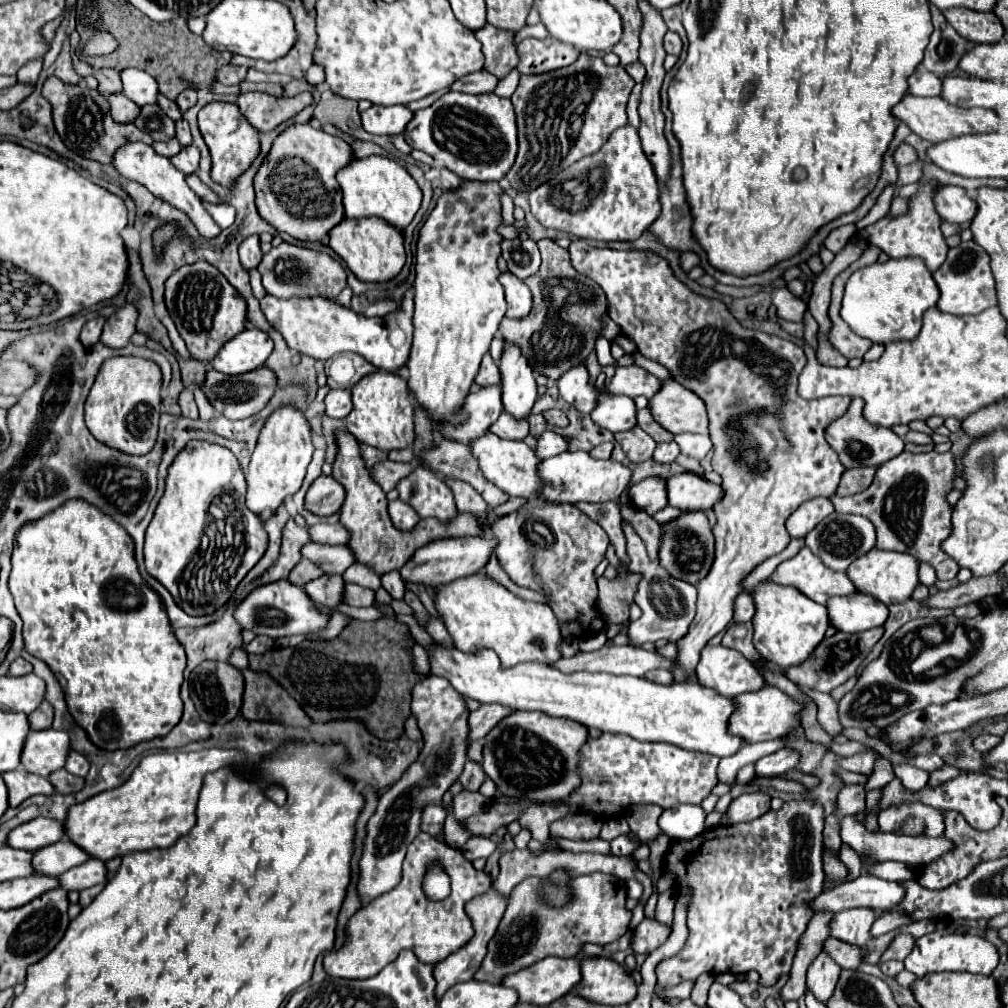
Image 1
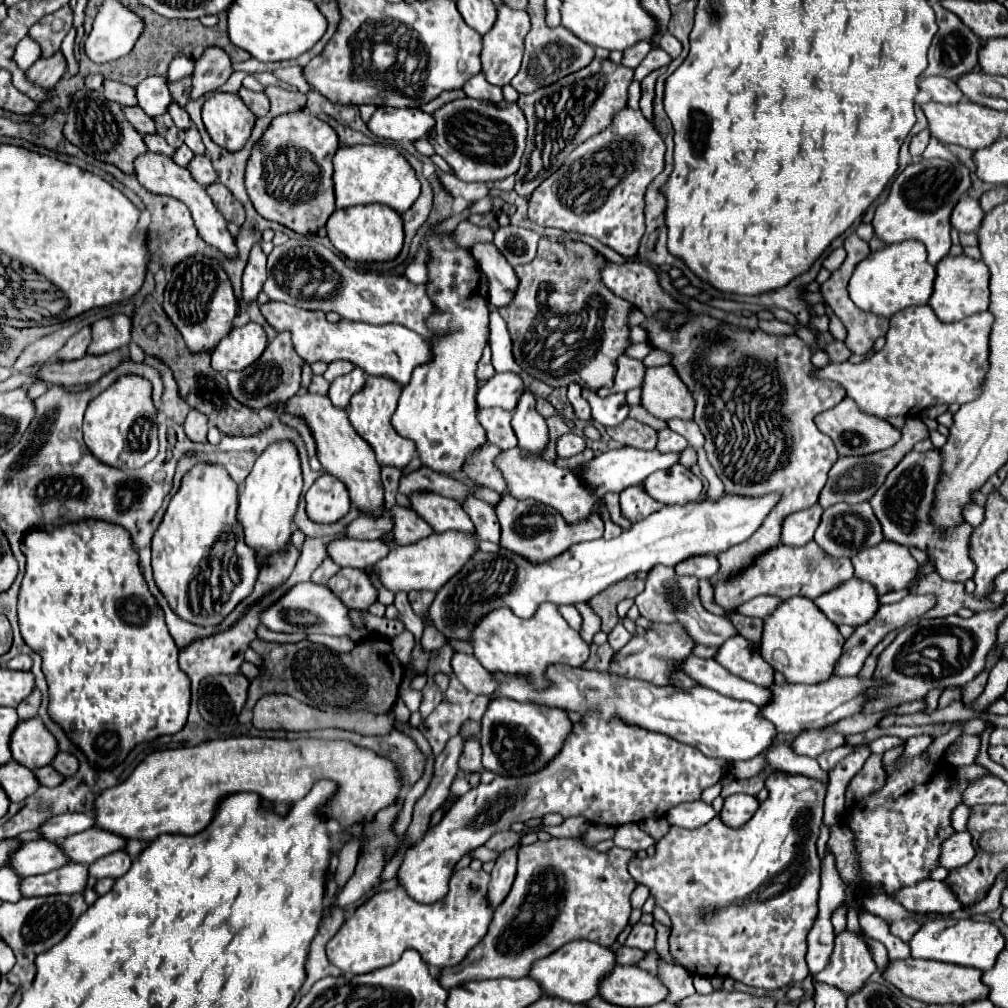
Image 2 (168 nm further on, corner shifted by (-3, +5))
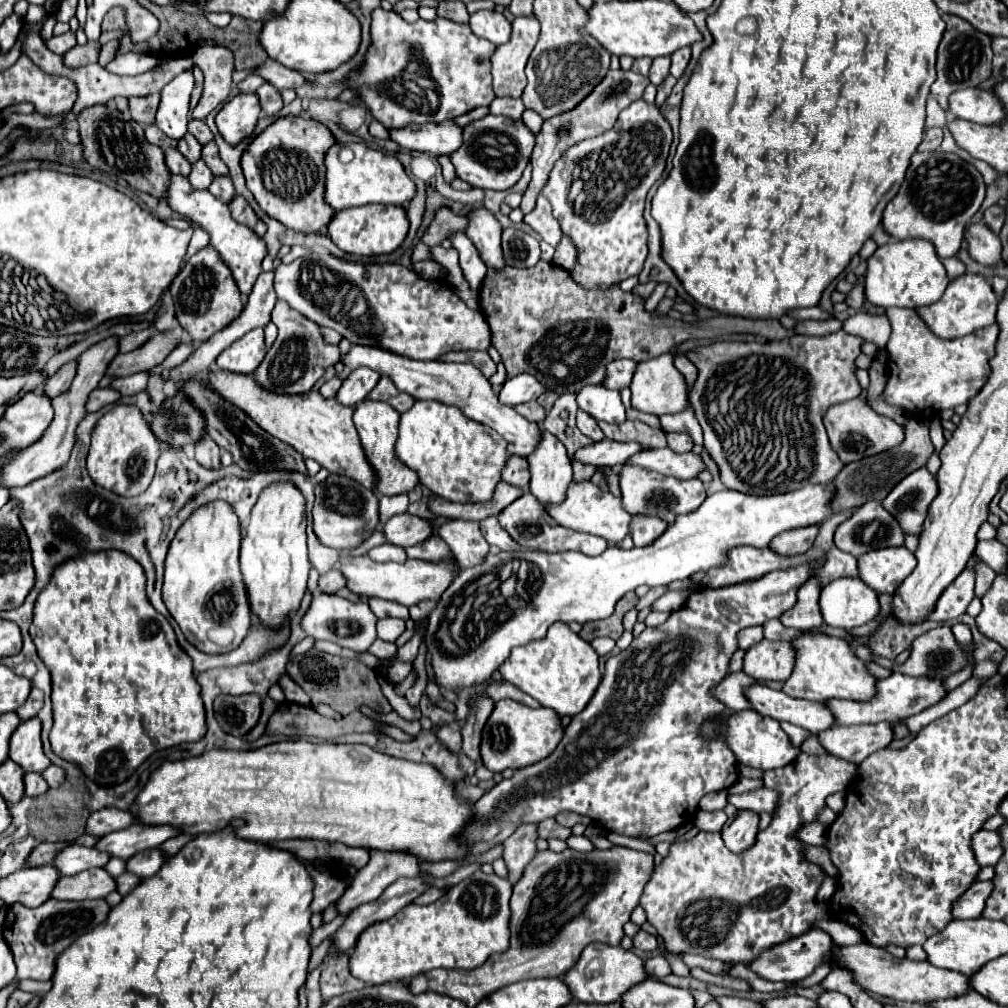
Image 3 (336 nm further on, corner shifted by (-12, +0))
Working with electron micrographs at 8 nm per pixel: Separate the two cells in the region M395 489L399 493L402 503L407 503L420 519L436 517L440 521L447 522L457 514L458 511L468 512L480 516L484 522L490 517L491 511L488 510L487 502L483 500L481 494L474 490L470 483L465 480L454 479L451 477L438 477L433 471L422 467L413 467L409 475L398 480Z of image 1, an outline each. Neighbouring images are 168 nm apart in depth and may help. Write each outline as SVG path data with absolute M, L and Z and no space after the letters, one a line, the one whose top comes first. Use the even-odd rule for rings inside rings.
M413 467L409 475L398 480L395 489L402 503L407 503L420 519L436 517L447 522L457 514L453 492L444 478L422 467Z
M445 477L444 482L453 492L454 501L458 511L468 512L480 516L484 522L490 517L487 502L483 500L481 494L474 490L470 483L465 480Z

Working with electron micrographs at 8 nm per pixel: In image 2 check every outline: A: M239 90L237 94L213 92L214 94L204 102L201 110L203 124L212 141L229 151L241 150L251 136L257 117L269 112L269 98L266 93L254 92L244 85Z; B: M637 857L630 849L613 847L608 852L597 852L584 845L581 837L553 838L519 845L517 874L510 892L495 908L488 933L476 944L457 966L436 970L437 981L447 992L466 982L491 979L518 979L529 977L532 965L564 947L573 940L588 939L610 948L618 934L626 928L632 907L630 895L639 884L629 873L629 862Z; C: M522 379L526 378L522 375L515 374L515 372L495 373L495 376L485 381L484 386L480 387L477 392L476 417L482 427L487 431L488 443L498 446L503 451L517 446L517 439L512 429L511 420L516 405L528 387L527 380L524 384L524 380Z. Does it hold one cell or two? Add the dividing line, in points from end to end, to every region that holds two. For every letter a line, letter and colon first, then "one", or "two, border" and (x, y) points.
A: two, border (238, 93), (243, 103), (256, 117)
B: one
C: two, border (477, 407), (498, 406), (512, 411)

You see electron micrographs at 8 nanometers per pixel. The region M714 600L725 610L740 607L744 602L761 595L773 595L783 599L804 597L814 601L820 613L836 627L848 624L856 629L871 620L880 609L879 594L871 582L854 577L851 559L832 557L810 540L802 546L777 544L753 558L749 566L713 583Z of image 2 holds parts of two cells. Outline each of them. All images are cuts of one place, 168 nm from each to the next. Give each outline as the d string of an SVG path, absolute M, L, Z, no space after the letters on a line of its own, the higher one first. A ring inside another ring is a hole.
M813 539L802 546L779 543L772 549L757 554L752 563L737 571L737 574L713 583L714 600L725 610L740 607L744 602L761 595L773 595L783 599L804 597L814 600L852 577L854 567L851 559L828 555Z
M852 577L813 601L818 611L836 627L848 624L856 629L871 620L880 609L878 598L871 582Z

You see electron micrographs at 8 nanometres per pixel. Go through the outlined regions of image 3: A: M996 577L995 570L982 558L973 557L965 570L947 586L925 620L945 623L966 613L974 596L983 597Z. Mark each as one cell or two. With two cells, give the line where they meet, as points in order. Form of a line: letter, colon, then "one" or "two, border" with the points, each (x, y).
A: two, border (976, 557), (972, 566), (973, 591), (975, 595)

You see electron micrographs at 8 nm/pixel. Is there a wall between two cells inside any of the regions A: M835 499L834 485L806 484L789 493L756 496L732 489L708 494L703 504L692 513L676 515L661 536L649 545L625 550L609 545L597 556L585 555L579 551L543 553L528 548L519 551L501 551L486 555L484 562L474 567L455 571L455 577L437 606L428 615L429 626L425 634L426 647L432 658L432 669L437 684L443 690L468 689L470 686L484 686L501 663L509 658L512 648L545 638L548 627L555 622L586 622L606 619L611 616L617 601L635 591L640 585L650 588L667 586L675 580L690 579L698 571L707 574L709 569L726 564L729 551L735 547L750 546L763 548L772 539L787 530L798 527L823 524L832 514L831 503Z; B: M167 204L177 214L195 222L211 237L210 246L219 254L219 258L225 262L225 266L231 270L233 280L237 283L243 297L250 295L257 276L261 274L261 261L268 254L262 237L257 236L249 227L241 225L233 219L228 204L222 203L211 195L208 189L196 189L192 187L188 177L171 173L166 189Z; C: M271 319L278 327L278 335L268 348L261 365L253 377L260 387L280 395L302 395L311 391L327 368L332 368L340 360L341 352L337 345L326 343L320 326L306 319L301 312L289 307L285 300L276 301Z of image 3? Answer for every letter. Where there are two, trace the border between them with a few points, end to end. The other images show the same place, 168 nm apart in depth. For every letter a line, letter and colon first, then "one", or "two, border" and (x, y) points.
A: one
B: one
C: one

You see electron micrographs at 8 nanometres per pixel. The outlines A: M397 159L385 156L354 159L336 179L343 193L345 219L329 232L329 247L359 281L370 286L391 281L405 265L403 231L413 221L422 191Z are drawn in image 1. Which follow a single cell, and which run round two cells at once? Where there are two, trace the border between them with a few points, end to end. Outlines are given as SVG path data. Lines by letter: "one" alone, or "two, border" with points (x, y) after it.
A: two, border (346, 218), (377, 216), (402, 231)

